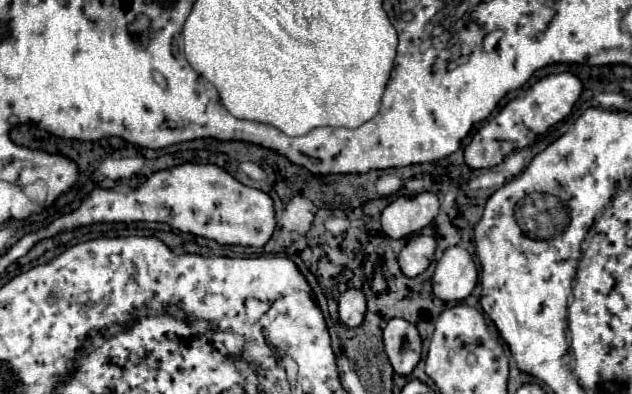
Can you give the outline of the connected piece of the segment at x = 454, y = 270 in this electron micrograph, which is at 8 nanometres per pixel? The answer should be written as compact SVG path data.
M453 246L443 252L433 274L433 294L445 302L465 300L477 284L477 268L471 254Z

